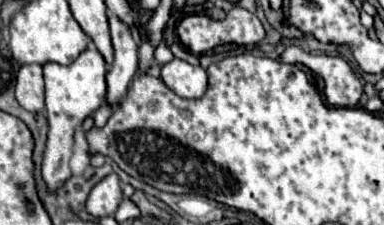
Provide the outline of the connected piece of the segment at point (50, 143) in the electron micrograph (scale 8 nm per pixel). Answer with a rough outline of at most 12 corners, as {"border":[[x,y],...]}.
{"border":[[89,45],[45,63],[49,119],[41,175],[71,177],[75,129],[105,103],[105,61]]}

